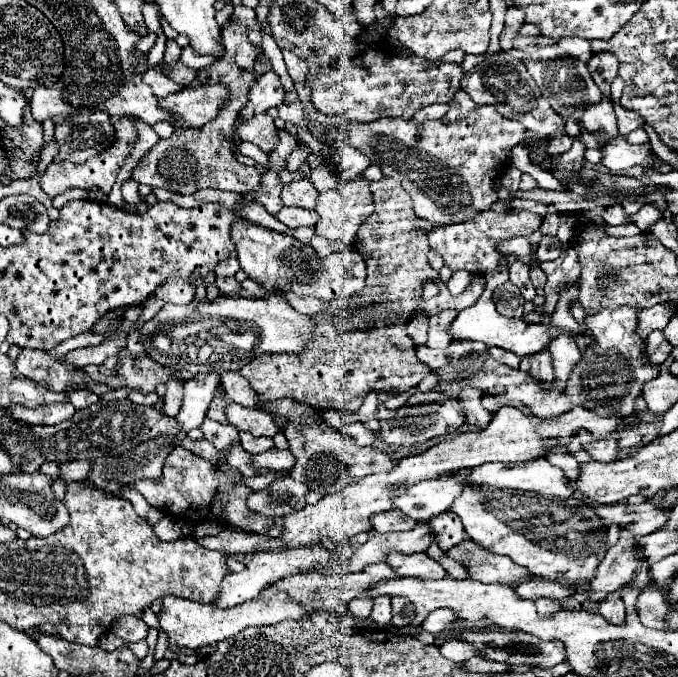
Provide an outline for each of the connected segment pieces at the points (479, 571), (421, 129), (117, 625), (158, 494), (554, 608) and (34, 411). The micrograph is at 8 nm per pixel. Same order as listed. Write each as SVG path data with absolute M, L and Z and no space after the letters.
M466 540L454 546L454 554L448 554L448 556L458 560L462 566L468 566L470 576L486 584L516 586L516 582L522 582L524 578L530 576L526 568L514 564L510 558L486 552L472 540Z
M458 90L454 100L450 102L448 112L440 120L414 124L412 120L406 122L402 118L384 118L370 124L352 124L354 132L344 146L360 150L370 158L372 164L380 166L382 174L398 180L410 194L416 216L432 224L454 224L470 218L470 210L488 210L492 198L482 192L484 182L488 182L488 178L492 176L500 176L506 170L504 164L508 164L508 150L526 140L526 128L520 122L500 116L494 106L476 104L464 90Z
M120 618L120 622L114 622L112 632L128 642L140 642L146 640L148 626L140 618Z
M174 446L172 452L166 456L162 476L158 480L136 480L126 484L124 488L136 488L150 506L164 510L176 520L184 522L202 522L214 520L226 526L236 526L244 532L266 534L274 526L274 518L264 514L252 512L246 504L248 496L254 492L244 484L244 476L230 466L214 466L212 462L184 450L182 446Z
M540 598L540 600L536 600L536 608L538 608L540 616L548 616L548 614L556 614L560 610L560 604L550 598Z
M70 402L46 404L46 406L38 406L38 408L12 404L12 406L6 408L6 412L14 420L30 424L30 426L52 426L52 424L60 424L60 422L68 420L76 412L76 408Z

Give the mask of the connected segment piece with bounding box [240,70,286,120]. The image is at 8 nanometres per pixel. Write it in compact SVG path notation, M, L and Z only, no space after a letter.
M268 70L258 78L254 90L250 92L248 104L240 110L242 120L250 120L254 114L266 112L268 108L278 108L286 98L286 90L280 82L280 76L274 70Z

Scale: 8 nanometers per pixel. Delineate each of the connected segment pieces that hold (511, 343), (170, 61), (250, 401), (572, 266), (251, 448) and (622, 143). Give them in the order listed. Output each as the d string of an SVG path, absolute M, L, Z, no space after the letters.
M499 265L498 268L487 272L485 275L487 281L486 292L478 298L478 302L470 308L464 308L458 312L458 316L448 324L448 334L452 336L452 340L472 340L472 342L482 342L486 346L498 346L504 350L510 350L518 356L526 356L526 354L536 354L538 350L548 348L550 342L550 334L554 334L554 330L550 330L546 324L528 324L524 320L516 320L516 318L506 318L502 314L496 312L494 302L492 302L492 294L494 290L509 280L509 272L507 267Z
M168 40L166 52L164 52L164 62L166 62L170 68L174 68L176 62L178 62L178 58L180 58L180 46L178 46L174 40Z
M238 372L222 374L222 386L224 386L226 396L232 402L238 402L238 404L244 404L244 406L252 406L252 408L260 408L260 404L256 400L256 392L250 388L250 384Z
M564 252L558 260L552 262L542 262L540 268L546 272L548 282L544 288L544 304L536 308L536 312L546 312L552 314L556 300L558 300L558 290L566 282L572 282L580 276L580 264L578 264L578 254L576 252Z
M240 432L240 444L250 454L260 454L260 452L266 452L266 450L274 448L274 444L270 442L270 438L254 438L248 432Z
M618 134L614 138L598 138L598 140L606 144L602 148L602 152L604 152L602 164L612 172L620 172L620 170L636 166L636 164L644 166L650 158L658 160L658 156L652 154L652 148L648 142L646 144L628 144L622 134Z

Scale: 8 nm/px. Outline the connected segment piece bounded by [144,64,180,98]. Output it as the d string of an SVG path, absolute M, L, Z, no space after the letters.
M156 64L154 68L150 68L150 70L144 74L144 78L146 78L146 84L148 84L154 92L160 94L160 98L166 98L168 94L180 90L170 78L166 78L166 74L158 68L158 64Z

